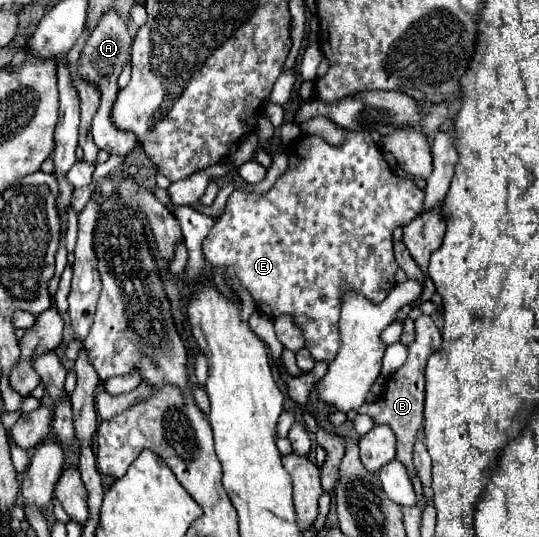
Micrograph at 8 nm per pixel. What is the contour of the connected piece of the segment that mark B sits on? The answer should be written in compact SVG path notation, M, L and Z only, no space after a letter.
M423 314L415 320L415 330L417 336L413 340L413 344L409 344L409 358L407 362L389 378L385 394L371 402L371 404L363 404L357 414L367 414L373 418L375 426L379 424L387 424L395 436L397 436L397 460L407 468L409 478L413 480L417 476L417 468L413 464L413 446L417 440L417 432L423 428L423 398L425 398L425 364L429 360L429 356L441 346L441 332L435 326L433 318Z

